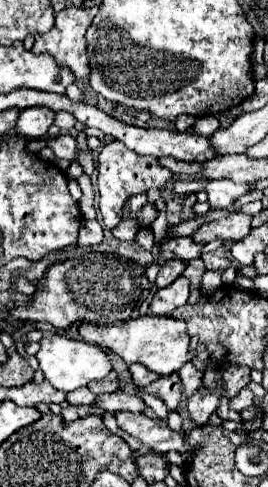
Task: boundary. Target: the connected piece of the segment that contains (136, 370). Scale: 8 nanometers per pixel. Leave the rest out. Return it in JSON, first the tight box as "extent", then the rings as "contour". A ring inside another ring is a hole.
{"extent":[129,364,159,388],"contour":[[[131,364],[129,370],[131,370],[133,384],[135,384],[136,388],[146,387],[147,384],[151,384],[153,380],[159,378],[155,372],[149,372],[149,368],[145,368],[145,366],[141,366],[141,364]]]}

